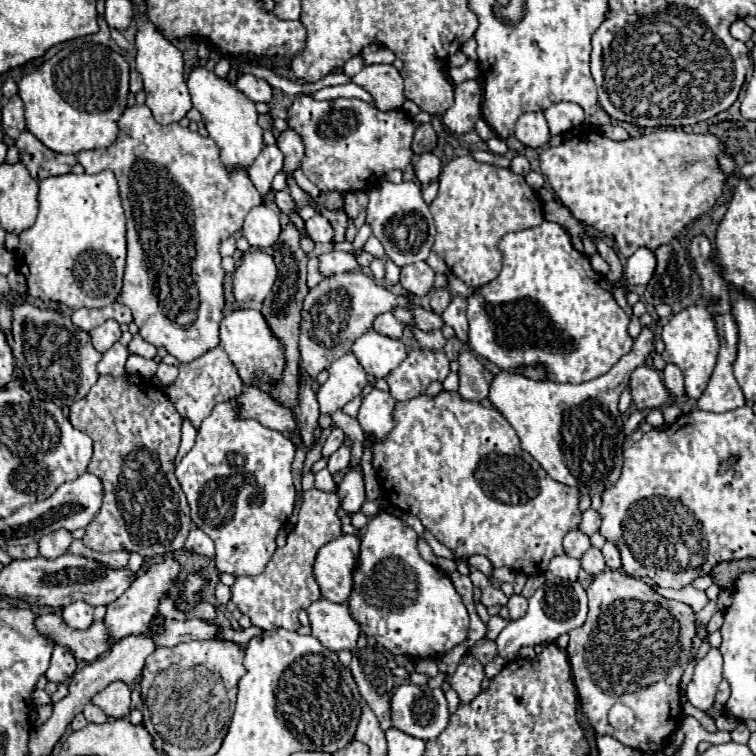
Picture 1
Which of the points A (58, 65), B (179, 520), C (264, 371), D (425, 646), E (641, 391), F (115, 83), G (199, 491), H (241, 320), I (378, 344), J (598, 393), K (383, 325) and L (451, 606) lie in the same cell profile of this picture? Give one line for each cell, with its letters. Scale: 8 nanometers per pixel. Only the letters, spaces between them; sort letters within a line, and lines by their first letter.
A F
B
C H
D L
E
G
I
J
K

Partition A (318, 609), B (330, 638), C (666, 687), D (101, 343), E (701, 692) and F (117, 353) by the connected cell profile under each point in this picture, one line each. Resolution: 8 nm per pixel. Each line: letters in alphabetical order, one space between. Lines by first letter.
A B
C
D
E
F

